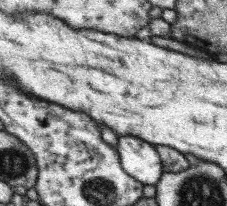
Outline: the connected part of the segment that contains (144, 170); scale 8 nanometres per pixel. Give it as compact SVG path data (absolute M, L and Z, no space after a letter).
M120 136L115 146L118 151L122 168L132 178L143 185L154 185L162 176L162 163L158 152L140 138Z

